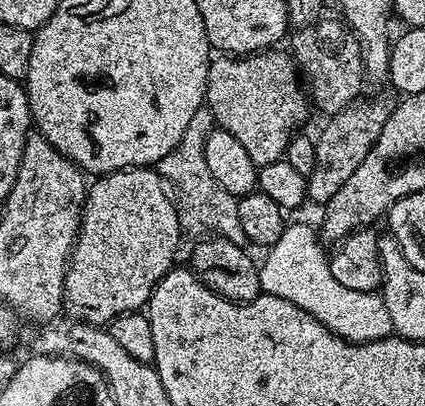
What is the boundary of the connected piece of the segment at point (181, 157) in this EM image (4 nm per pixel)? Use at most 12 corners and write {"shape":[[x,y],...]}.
{"shape":[[203,107],[156,168],[178,225],[245,246],[238,198],[208,171]]}

